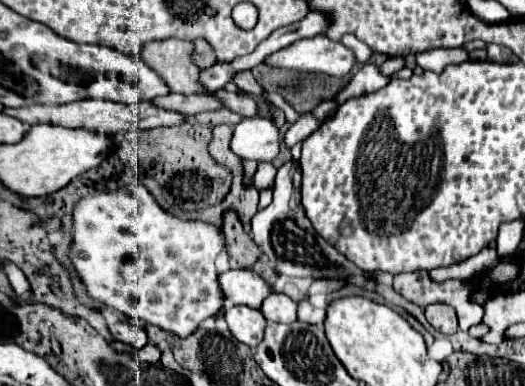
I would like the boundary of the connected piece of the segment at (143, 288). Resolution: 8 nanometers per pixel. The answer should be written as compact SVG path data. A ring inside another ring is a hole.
M135 183L135 185L129 185L129 187L123 187L123 189L117 189L117 191L109 191L109 193L95 193L95 195L87 195L83 199L77 201L73 213L73 231L71 231L71 245L69 245L69 259L71 259L71 265L75 267L77 271L77 277L79 281L85 285L85 293L105 305L105 307L111 307L119 313L125 313L127 317L131 317L133 323L149 323L149 325L155 325L167 333L173 333L181 339L193 335L193 331L197 331L197 327L209 319L209 317L215 317L217 313L223 311L223 291L219 287L219 269L215 267L215 259L225 251L227 243L225 243L225 233L223 233L223 227L217 227L213 223L207 223L207 221L201 221L201 219L183 219L183 217L177 217L169 211L165 211L157 201L155 197L149 193L149 189L143 185L143 183ZM161 261L173 261L173 275L161 275Z

